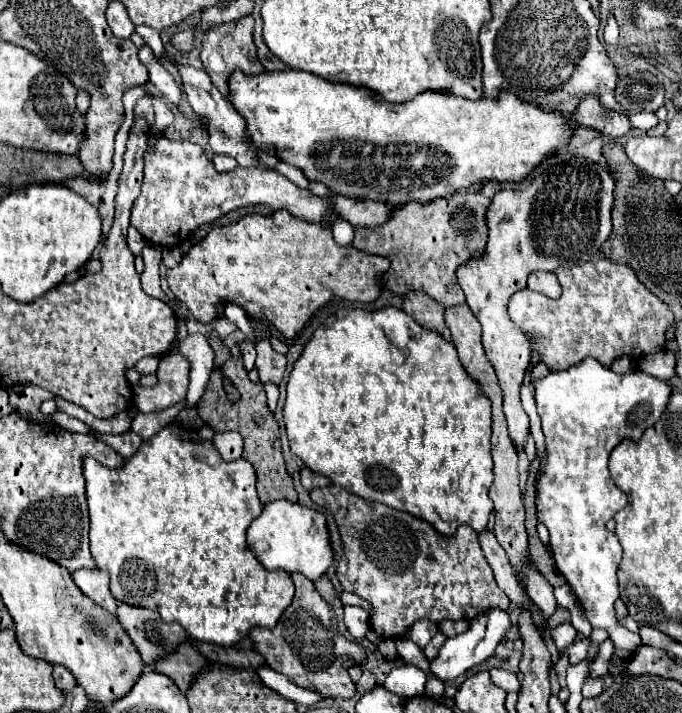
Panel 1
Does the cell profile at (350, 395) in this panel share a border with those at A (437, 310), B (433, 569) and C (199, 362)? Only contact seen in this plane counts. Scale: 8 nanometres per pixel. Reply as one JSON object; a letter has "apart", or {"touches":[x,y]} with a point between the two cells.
{"A":{"touches":[424,328]},"B":{"touches":[404,511]},"C":"apart"}

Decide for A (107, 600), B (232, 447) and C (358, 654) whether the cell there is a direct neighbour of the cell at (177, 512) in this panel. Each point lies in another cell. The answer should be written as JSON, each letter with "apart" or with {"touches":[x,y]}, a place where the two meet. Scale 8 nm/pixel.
{"A":{"touches":[109,582]},"B":{"touches":[220,454]},"C":{"touches":[282,612]}}

